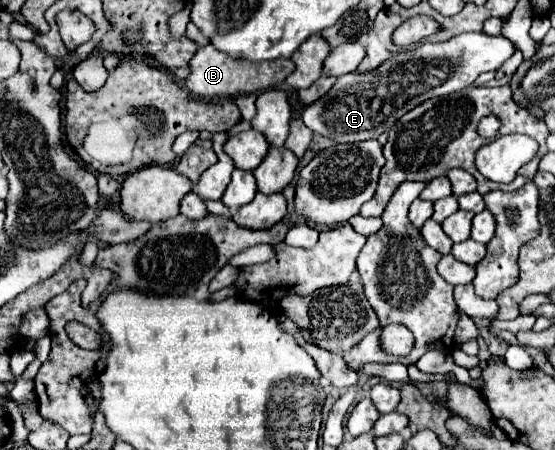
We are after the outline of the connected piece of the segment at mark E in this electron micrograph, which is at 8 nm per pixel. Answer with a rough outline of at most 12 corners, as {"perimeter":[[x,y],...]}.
{"perimeter":[[459,34],[341,76],[303,110],[337,142],[379,138],[407,110],[499,70],[505,36]]}

